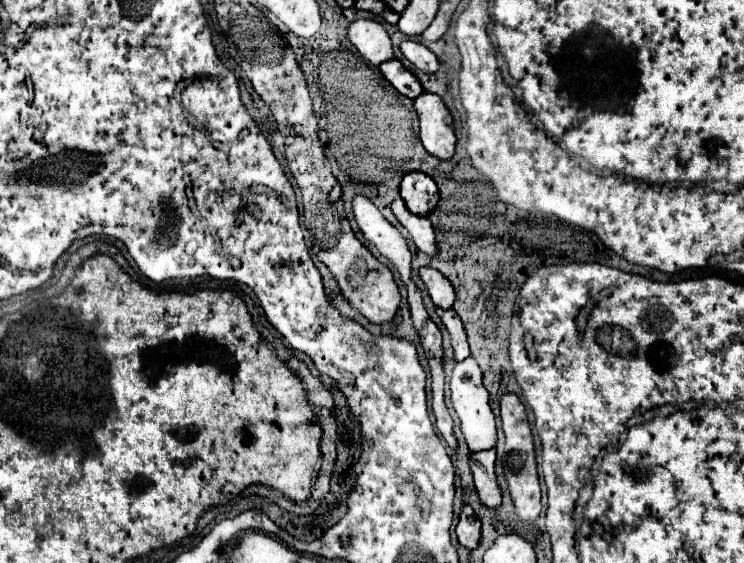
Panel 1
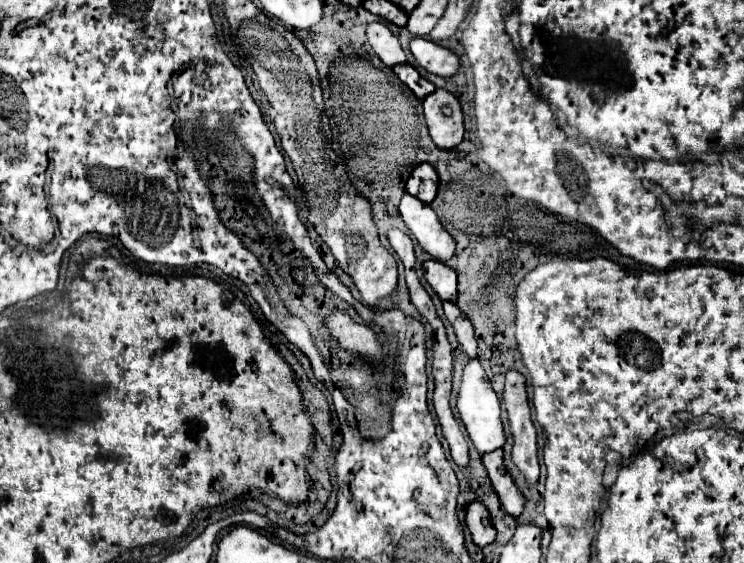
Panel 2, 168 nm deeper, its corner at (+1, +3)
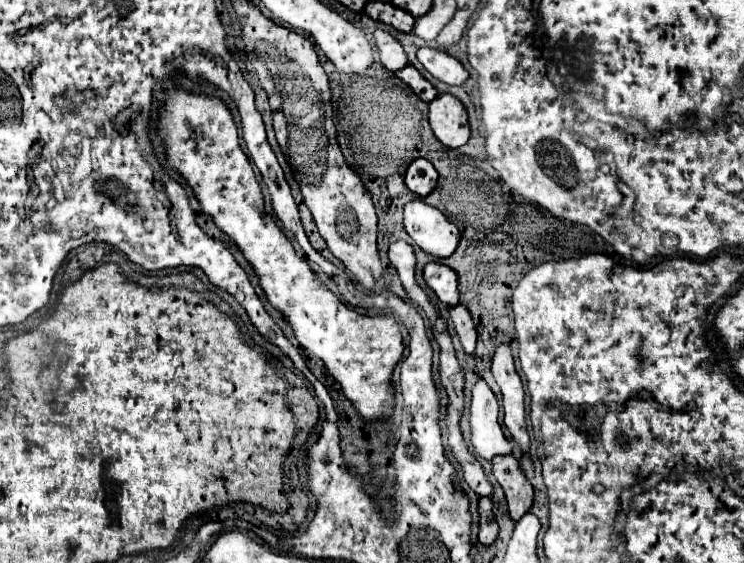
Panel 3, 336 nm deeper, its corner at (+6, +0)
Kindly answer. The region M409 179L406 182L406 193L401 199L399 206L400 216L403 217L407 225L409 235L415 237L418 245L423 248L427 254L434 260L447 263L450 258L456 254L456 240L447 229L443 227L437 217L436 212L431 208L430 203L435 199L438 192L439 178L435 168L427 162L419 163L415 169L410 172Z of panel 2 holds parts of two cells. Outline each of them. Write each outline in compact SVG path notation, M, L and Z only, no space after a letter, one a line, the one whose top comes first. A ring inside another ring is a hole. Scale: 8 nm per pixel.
M427 162L419 163L410 175L406 182L406 193L416 196L425 204L430 204L435 199L439 186L435 168Z
M405 193L399 206L400 216L407 225L409 235L415 237L418 245L434 260L447 263L456 254L456 240L443 227L430 204L425 204Z

